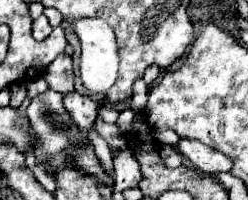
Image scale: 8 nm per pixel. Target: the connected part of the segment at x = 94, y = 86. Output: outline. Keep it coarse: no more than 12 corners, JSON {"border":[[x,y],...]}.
{"border":[[102,19],[72,23],[82,43],[80,77],[106,93],[118,73],[114,31]]}

